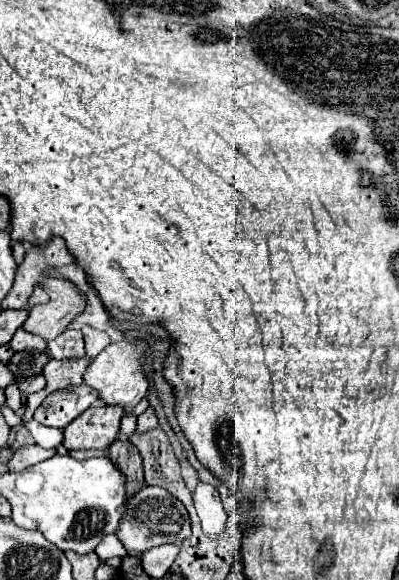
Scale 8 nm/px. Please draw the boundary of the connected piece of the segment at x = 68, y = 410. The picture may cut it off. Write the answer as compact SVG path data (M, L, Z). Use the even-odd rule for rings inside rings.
M86 383L68 387L64 391L52 391L36 409L34 419L42 425L64 429L98 399L98 393L94 393Z

